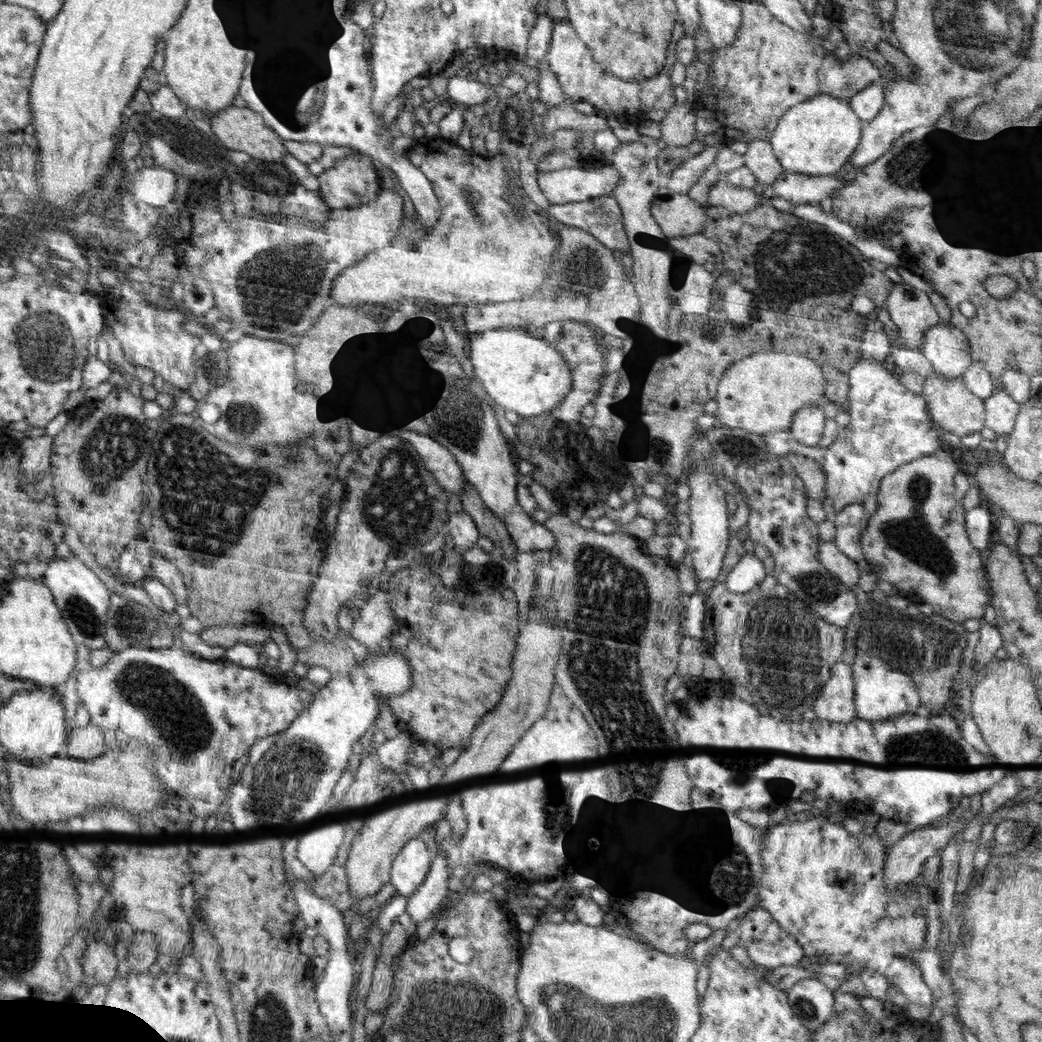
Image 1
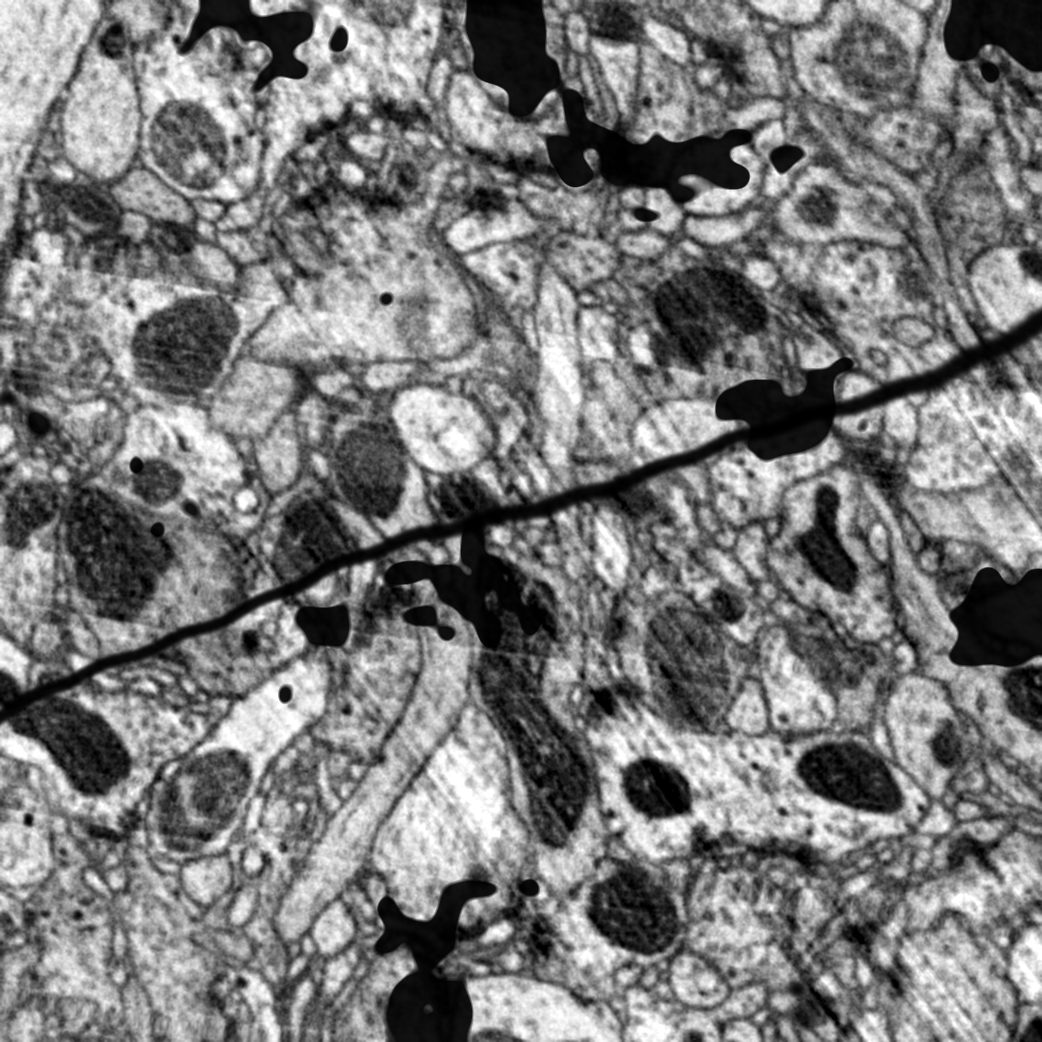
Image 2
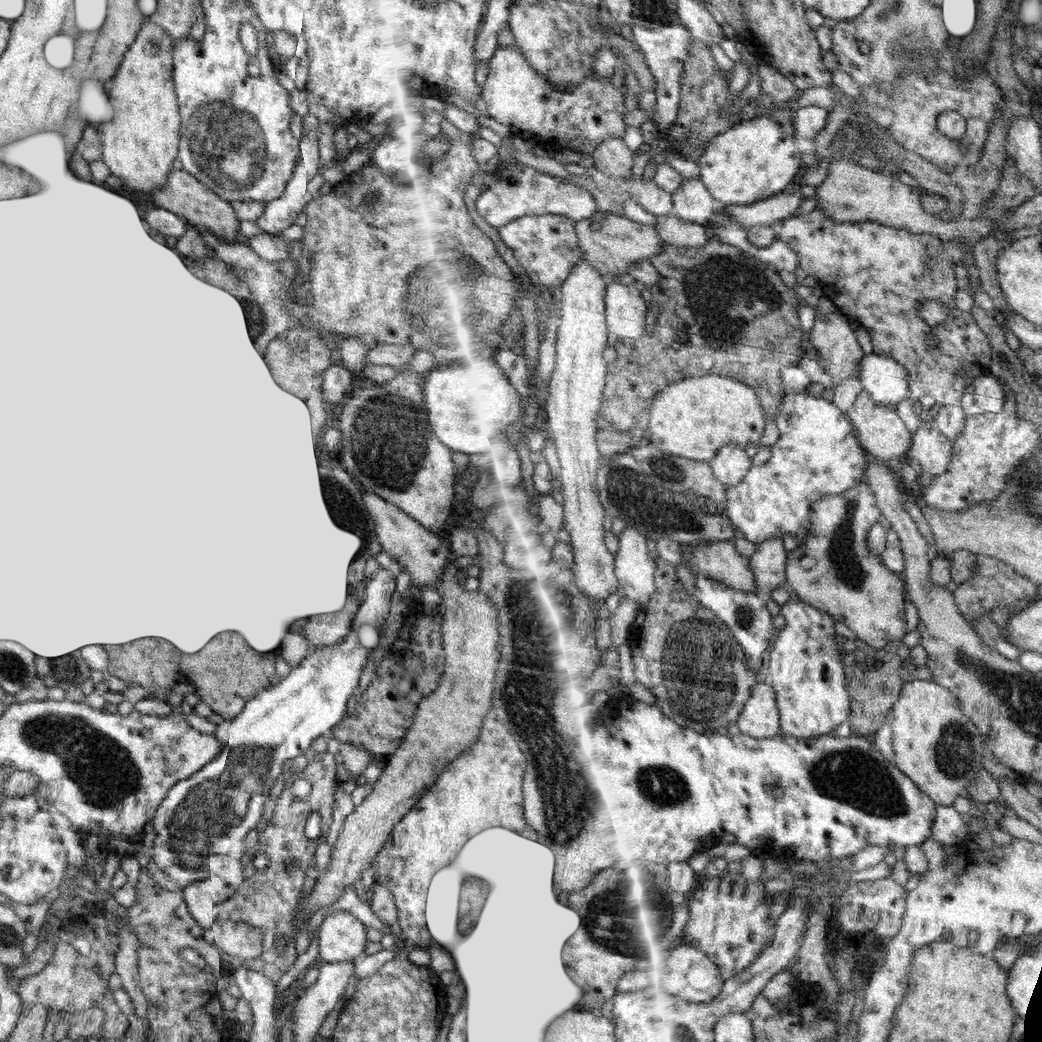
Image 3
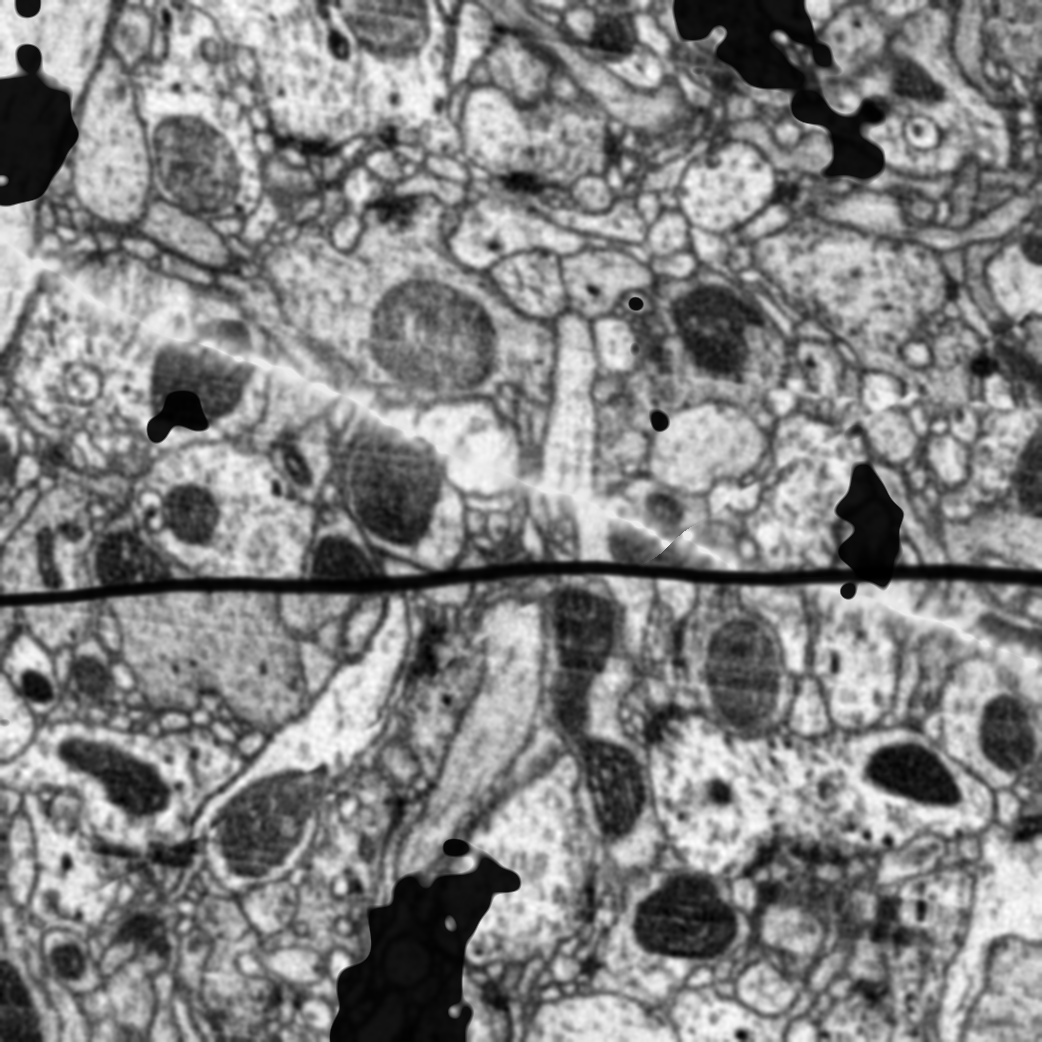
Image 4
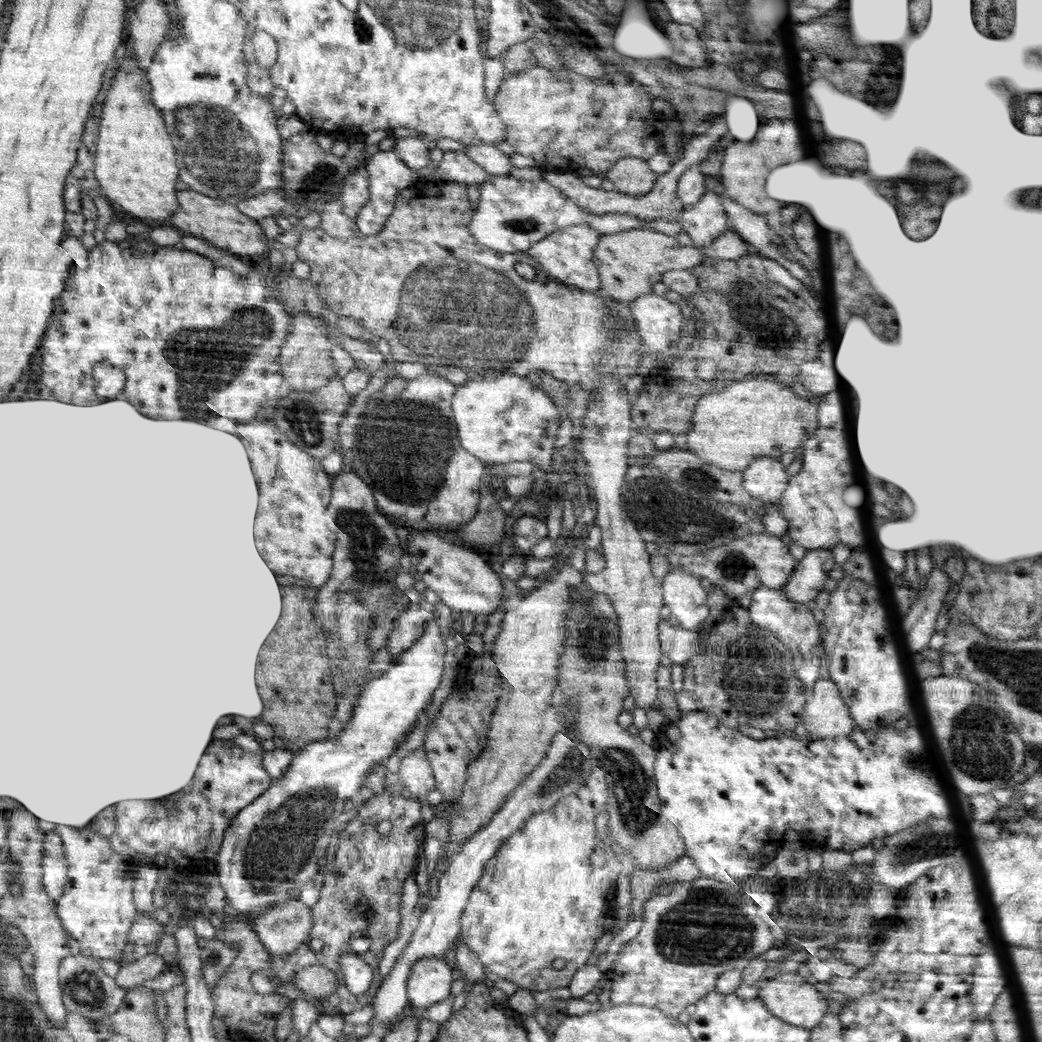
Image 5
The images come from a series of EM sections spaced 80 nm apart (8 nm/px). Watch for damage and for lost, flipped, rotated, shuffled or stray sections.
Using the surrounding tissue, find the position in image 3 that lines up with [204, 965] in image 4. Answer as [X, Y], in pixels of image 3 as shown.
[141, 954]

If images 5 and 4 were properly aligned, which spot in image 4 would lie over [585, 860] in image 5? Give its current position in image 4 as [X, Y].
[566, 847]

